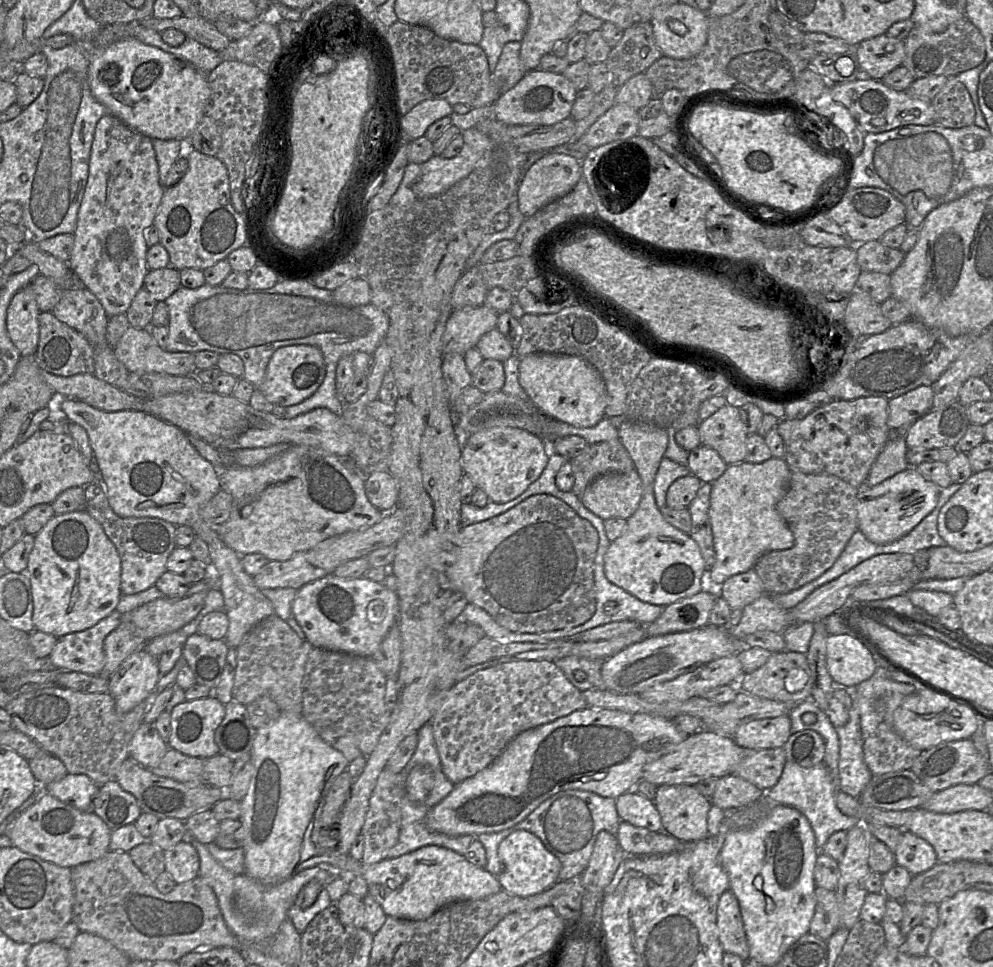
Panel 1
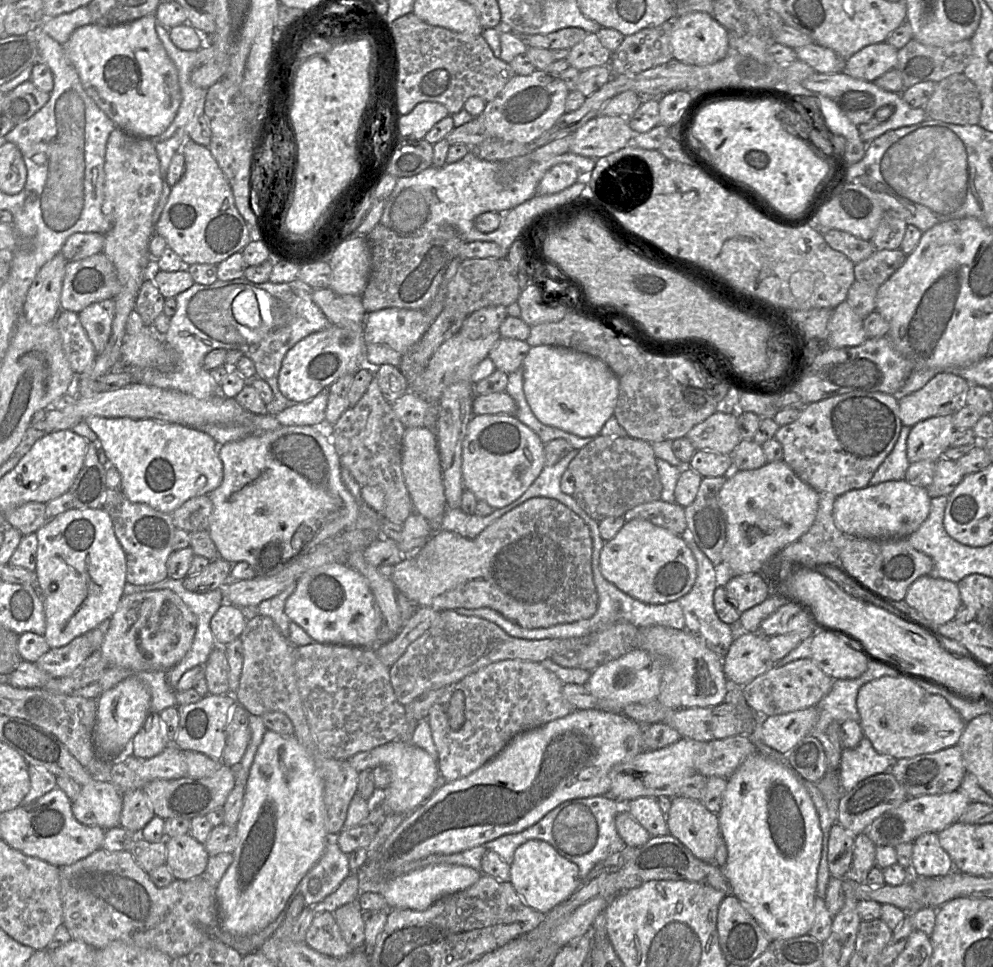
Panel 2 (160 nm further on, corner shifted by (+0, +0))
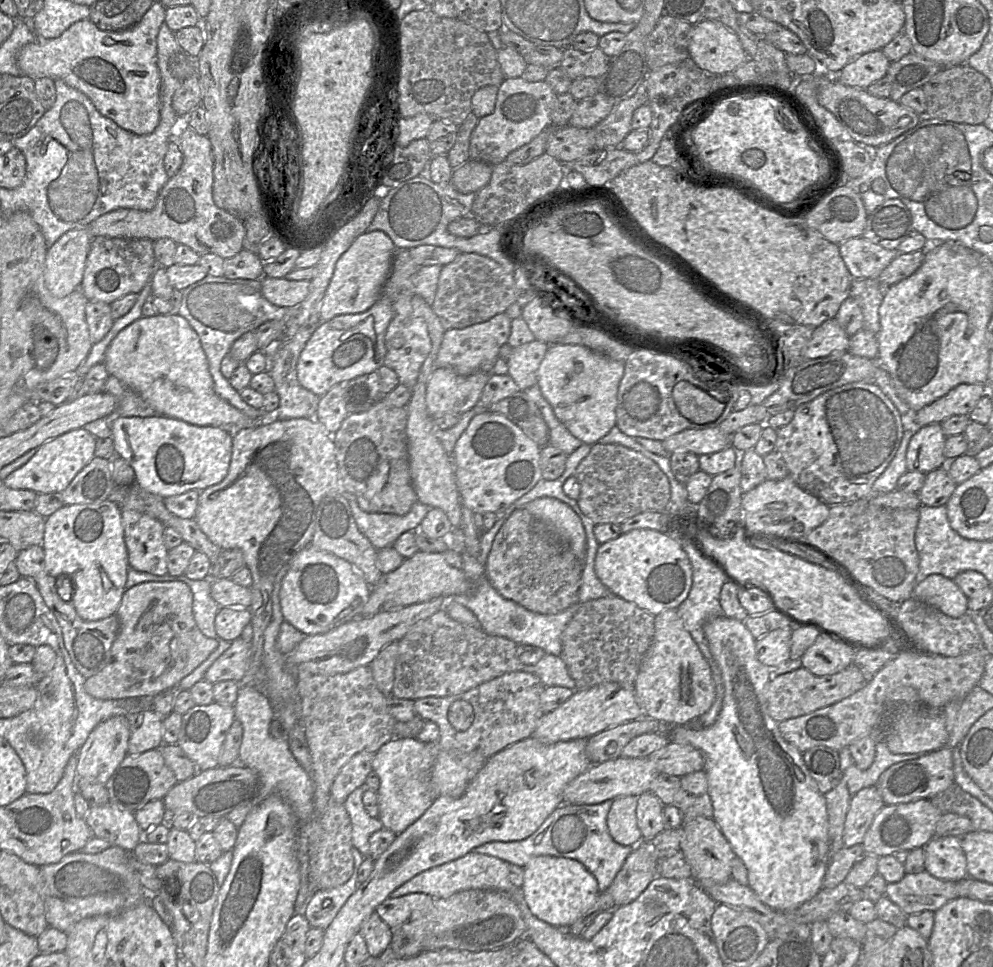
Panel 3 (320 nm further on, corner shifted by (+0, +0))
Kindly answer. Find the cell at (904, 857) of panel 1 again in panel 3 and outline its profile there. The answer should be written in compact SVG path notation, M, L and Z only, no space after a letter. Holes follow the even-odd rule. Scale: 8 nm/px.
M934 837L924 847L924 851L925 871L932 876L952 882L969 877L961 837Z

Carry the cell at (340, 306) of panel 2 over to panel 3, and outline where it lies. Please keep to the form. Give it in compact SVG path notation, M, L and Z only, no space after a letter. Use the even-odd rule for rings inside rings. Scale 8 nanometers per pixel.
M264 276L260 279L263 296L279 307L298 306L306 299L310 291L310 281L291 281L284 278Z

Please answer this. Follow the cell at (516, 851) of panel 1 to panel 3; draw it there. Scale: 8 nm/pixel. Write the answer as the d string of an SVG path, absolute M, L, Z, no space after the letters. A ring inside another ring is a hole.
M536 856L525 865L521 886L531 912L540 920L558 928L569 928L597 900L600 891L596 878L577 860Z

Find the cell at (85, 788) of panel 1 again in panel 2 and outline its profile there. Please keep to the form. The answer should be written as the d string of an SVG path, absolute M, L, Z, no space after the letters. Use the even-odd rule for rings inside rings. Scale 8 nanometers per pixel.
M92 779L81 786L79 797L71 805L74 817L87 826L99 826L105 830L120 825L122 794L113 783L107 780Z

